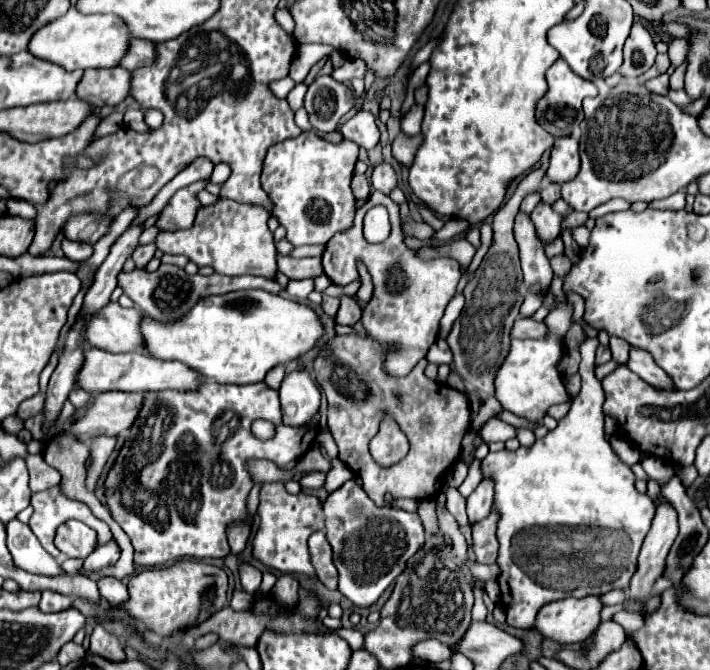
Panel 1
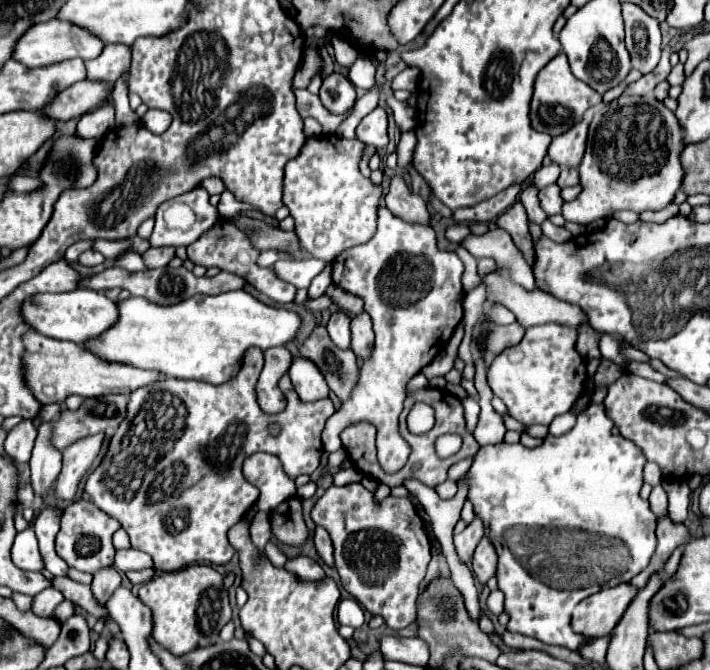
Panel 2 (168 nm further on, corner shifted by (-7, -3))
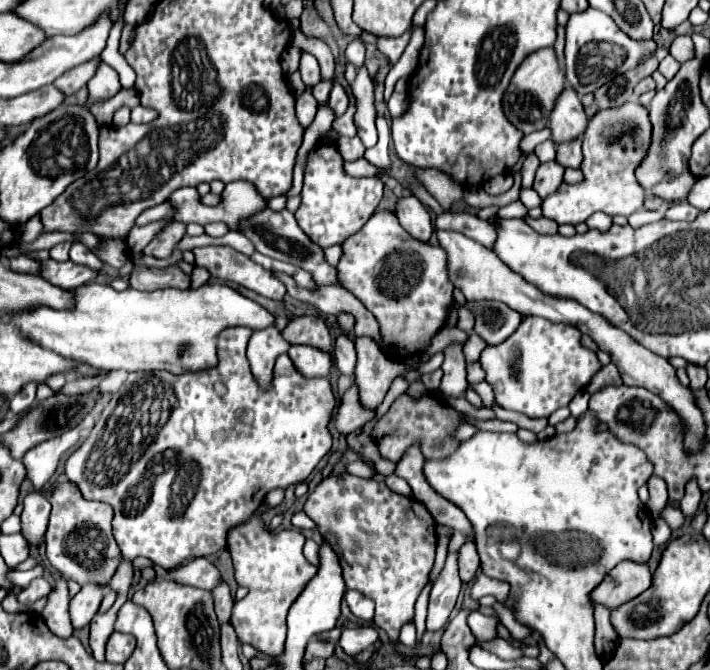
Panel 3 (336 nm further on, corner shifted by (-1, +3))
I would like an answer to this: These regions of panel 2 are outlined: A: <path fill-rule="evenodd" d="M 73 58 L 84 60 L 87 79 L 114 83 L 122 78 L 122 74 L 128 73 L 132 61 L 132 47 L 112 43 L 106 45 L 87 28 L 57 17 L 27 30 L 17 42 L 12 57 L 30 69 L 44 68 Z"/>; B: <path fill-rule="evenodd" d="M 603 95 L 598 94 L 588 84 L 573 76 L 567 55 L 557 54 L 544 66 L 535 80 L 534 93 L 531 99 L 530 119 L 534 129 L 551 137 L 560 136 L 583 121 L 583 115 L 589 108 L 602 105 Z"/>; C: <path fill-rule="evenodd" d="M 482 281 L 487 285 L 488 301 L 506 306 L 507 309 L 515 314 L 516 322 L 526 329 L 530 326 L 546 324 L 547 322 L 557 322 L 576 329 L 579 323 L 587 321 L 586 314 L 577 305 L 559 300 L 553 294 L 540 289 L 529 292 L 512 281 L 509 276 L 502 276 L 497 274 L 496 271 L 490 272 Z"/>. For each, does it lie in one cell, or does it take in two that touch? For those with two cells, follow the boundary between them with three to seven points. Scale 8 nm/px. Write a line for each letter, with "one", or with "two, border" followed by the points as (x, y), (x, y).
A: two, border (105, 44), (101, 53), (90, 60), (84, 61)
B: one
C: one

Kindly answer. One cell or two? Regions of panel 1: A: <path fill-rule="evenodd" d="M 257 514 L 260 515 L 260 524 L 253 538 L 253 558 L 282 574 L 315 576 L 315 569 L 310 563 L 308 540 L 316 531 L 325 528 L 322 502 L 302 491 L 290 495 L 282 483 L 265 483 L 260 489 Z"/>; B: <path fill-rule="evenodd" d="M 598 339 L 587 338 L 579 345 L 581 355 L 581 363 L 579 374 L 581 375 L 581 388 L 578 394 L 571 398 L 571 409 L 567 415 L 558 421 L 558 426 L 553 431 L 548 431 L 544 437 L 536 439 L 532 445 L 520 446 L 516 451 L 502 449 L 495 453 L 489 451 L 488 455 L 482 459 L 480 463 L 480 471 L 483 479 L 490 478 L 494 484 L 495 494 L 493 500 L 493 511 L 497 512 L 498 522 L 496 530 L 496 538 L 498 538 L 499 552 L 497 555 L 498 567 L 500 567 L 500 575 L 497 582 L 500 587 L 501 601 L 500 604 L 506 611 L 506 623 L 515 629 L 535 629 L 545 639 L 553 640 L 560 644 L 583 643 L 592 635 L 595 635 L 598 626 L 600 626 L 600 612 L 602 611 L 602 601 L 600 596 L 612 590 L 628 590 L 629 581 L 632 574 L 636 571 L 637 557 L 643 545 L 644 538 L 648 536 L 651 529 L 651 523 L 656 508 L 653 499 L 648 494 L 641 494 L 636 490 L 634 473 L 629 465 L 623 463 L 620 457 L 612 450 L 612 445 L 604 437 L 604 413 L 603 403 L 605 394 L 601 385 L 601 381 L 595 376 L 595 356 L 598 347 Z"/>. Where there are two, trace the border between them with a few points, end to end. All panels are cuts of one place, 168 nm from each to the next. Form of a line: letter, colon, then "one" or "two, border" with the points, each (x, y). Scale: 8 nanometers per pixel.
A: one
B: two, border (599, 596), (587, 595), (576, 597), (569, 595), (548, 602), (537, 612), (533, 628)

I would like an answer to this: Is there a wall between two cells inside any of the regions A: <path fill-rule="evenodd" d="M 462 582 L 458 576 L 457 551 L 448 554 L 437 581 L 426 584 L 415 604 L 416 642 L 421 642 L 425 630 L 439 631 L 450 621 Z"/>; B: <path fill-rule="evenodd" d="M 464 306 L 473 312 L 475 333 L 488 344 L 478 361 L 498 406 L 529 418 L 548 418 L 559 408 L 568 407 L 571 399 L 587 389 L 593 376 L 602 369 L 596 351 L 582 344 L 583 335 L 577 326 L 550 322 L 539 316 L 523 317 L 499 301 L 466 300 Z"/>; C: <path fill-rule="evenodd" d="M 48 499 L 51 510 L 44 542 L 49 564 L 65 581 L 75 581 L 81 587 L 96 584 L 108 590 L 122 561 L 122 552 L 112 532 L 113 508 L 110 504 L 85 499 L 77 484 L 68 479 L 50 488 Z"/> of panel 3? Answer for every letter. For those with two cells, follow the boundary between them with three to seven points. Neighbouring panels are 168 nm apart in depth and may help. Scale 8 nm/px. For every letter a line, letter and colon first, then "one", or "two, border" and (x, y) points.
A: two, border (431, 584), (425, 616), (426, 629)
B: two, border (523, 317), (518, 326), (507, 337), (498, 343), (488, 345)
C: one

